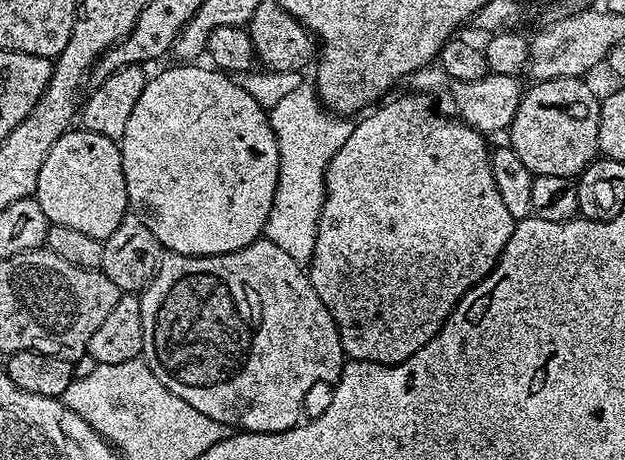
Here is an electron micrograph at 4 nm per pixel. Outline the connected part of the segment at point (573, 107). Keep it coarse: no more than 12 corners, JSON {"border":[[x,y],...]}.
{"border":[[578,76],[532,83],[509,146],[532,176],[596,159],[600,97]]}

